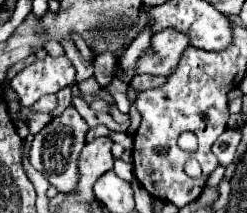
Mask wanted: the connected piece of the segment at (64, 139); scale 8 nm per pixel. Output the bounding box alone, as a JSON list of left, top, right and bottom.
[30,105,88,193]

